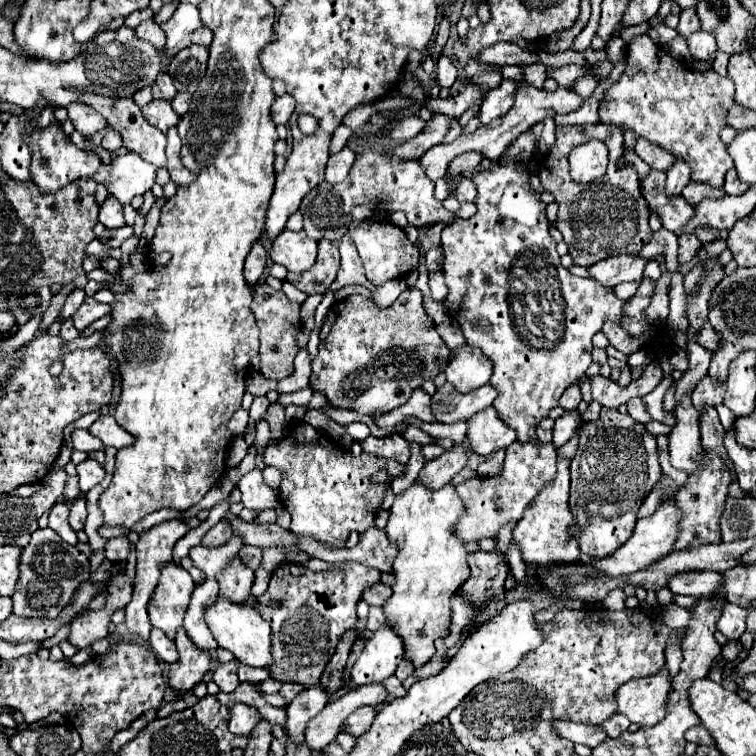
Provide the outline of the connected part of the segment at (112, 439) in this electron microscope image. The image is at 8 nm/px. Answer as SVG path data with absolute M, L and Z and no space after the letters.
M101 416L91 428L89 432L93 432L93 436L97 436L103 446L113 446L113 448L125 448L133 444L133 436L129 432L125 432L113 416Z

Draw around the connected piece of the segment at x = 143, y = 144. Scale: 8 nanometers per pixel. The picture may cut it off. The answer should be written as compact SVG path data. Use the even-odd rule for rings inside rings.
M85 92L85 96L81 96L81 102L93 106L95 112L105 116L107 124L111 128L115 128L123 136L123 148L127 148L129 152L137 152L143 160L149 160L157 168L165 168L165 164L167 164L167 158L165 158L165 134L147 124L147 120L141 114L141 108L133 102L133 98L109 100L105 96L89 96L89 92Z

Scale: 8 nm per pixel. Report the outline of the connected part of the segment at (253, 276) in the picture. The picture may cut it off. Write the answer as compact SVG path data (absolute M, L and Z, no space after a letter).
M255 242L247 260L245 260L245 282L249 286L255 286L259 282L259 278L263 276L265 272L265 262L267 262L267 254L265 254L265 248L261 246L261 242Z

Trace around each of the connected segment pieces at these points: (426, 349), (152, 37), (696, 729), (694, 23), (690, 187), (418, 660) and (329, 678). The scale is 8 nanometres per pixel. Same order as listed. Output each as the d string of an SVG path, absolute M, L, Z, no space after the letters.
M407 288L387 310L379 310L371 298L353 294L335 302L325 318L319 354L313 360L311 388L321 388L331 406L379 416L403 406L417 386L443 372L445 364L449 362L449 354L451 350L445 346L435 330L433 320L427 316L423 308L423 294L417 288Z
M149 18L149 20L143 20L137 28L135 28L135 36L153 44L155 48L163 48L165 46L165 32L161 30L161 26Z
M702 724L693 726L689 732L685 733L685 738L688 742L697 742L697 744L707 744L707 746L713 746L715 744L711 740L711 734L703 728Z
M687 8L679 14L679 26L677 26L677 34L683 38L689 38L693 32L701 30L701 22L695 14L695 8Z
M689 182L685 188L683 188L683 198L689 202L689 204L699 204L703 198L723 198L725 192L723 190L717 190L717 188L711 188L709 184L703 184L703 182Z
M413 484L409 490L403 492L403 496L397 496L391 508L391 518L385 526L385 534L393 544L397 544L397 558L393 564L393 596L385 602L385 618L393 630L397 630L397 636L403 638L405 644L405 658L413 662L413 666L423 666L433 654L435 654L435 640L447 636L449 618L451 618L451 598L459 590L459 586L469 578L469 566L465 550L465 544L455 538L451 532L451 526L455 520L463 514L463 502L455 492L455 486L445 484L441 490L431 492L421 484Z
M349 630L337 644L337 650L331 658L331 662L327 664L323 676L321 676L321 682L323 682L323 688L327 688L329 694L333 694L339 686L341 686L341 678L343 678L343 670L345 670L345 662L347 662L347 656L349 656L349 650L353 646L353 642L357 640L357 630Z

